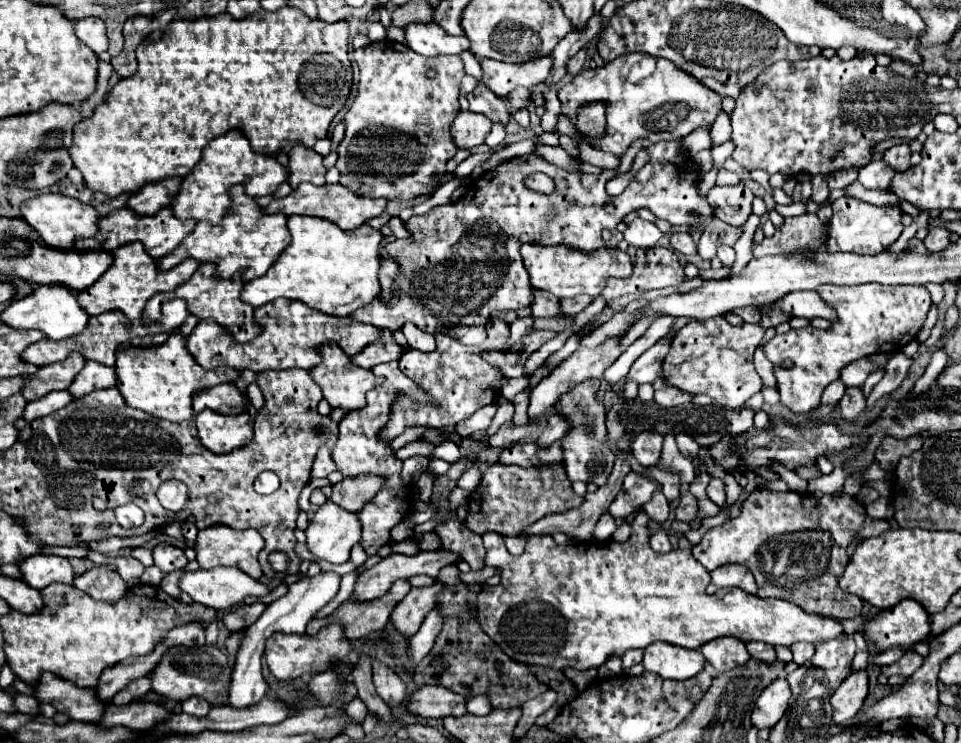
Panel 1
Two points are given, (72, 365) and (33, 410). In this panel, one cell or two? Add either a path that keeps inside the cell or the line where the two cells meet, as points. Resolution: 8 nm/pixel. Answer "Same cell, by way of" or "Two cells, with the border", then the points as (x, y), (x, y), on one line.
Two cells, with the border (27, 401), (39, 400), (40, 398), (42, 398), (42, 396), (47, 396), (50, 392), (64, 391), (68, 389)

